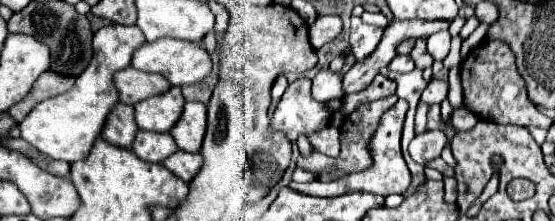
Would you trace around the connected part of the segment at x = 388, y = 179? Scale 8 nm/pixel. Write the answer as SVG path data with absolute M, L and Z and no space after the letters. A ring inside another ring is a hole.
M397 100L391 106L391 110L383 114L381 126L377 128L377 134L373 136L373 158L377 158L377 162L373 164L373 170L363 170L363 172L355 172L355 174L349 174L349 176L341 176L335 182L319 182L319 180L313 180L309 184L291 182L289 188L299 192L299 194L319 196L319 198L333 198L333 196L343 196L343 194L351 194L351 192L369 192L369 194L379 194L379 196L405 194L411 186L411 172L409 172L409 168L403 160L401 148L399 148L403 126L393 126L393 122L403 122L405 120L405 112L407 112L407 102Z

